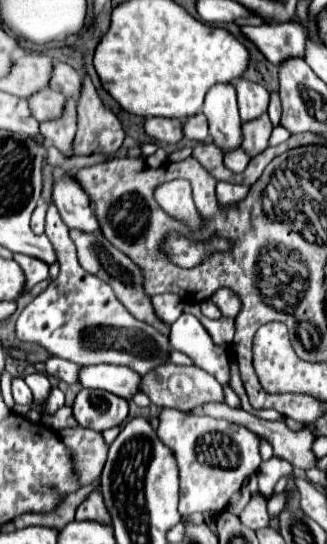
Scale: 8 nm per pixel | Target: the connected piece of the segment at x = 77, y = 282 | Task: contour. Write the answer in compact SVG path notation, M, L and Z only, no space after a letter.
M54 203L46 213L46 235L58 251L60 275L44 293L40 293L16 321L16 337L22 343L36 343L48 353L68 359L80 367L84 365L124 365L146 375L154 367L168 363L170 341L158 329L138 321L116 299L110 285L84 271L76 259L76 247L68 237L68 227L62 223Z

